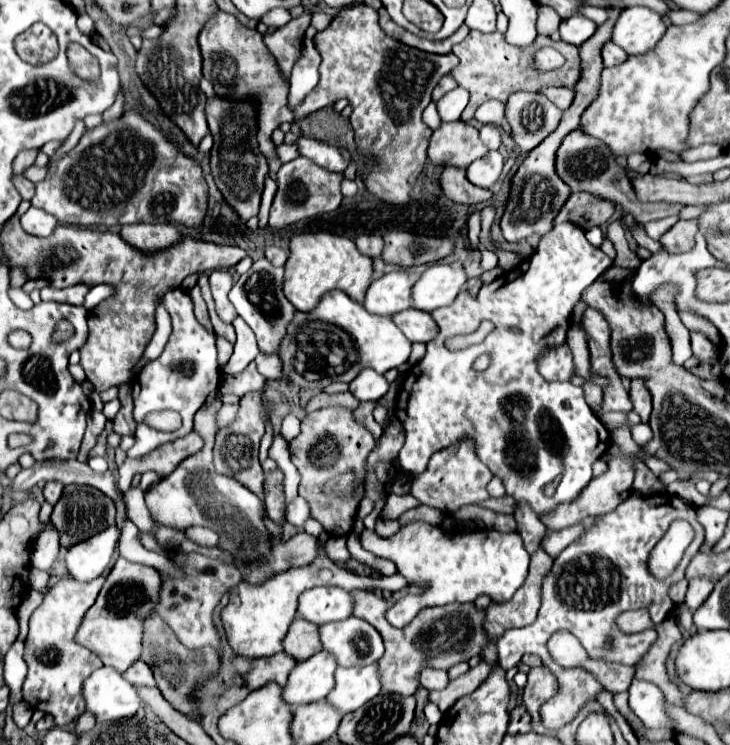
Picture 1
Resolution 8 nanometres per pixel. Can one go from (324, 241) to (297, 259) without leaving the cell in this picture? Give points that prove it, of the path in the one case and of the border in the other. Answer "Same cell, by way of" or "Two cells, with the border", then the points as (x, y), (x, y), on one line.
Same cell, by way of (311, 250)

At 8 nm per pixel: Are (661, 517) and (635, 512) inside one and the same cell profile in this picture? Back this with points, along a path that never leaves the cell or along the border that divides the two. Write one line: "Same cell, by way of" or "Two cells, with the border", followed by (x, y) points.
Same cell, by way of (649, 520), (639, 527)

